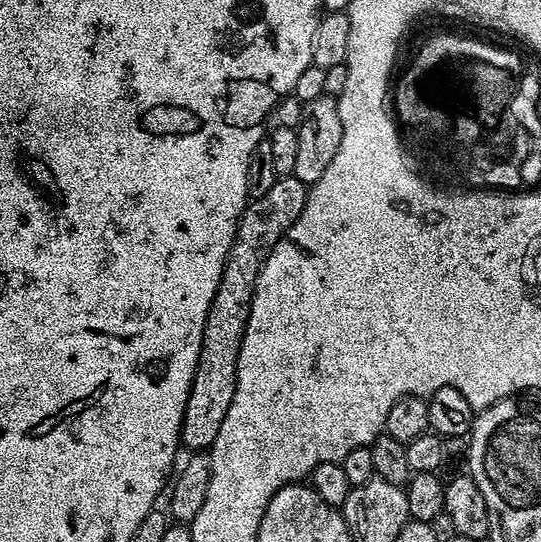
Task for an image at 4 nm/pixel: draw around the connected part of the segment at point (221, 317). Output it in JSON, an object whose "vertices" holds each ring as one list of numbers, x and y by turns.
{"vertices":[[295,175,277,177,274,187,270,187,266,195,251,198,244,206,244,214,240,216,240,226,236,228,236,238,222,271,214,303,210,303,210,311,206,315,202,351,180,428,180,443,185,450,208,451,214,439,218,439,222,419,226,419,226,411,230,411,230,403,234,403,234,391,238,383,238,355,250,315,256,277,262,271,270,251,274,251,278,239,282,239,282,235,290,231,294,219,302,215,308,190,309,186,302,184]]}

